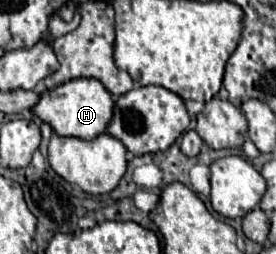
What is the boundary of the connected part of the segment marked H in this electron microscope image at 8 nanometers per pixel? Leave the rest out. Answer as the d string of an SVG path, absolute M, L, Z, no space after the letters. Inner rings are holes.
M71 79L53 89L41 93L39 103L33 107L33 115L49 123L61 137L93 139L103 133L113 115L113 99L97 79Z

